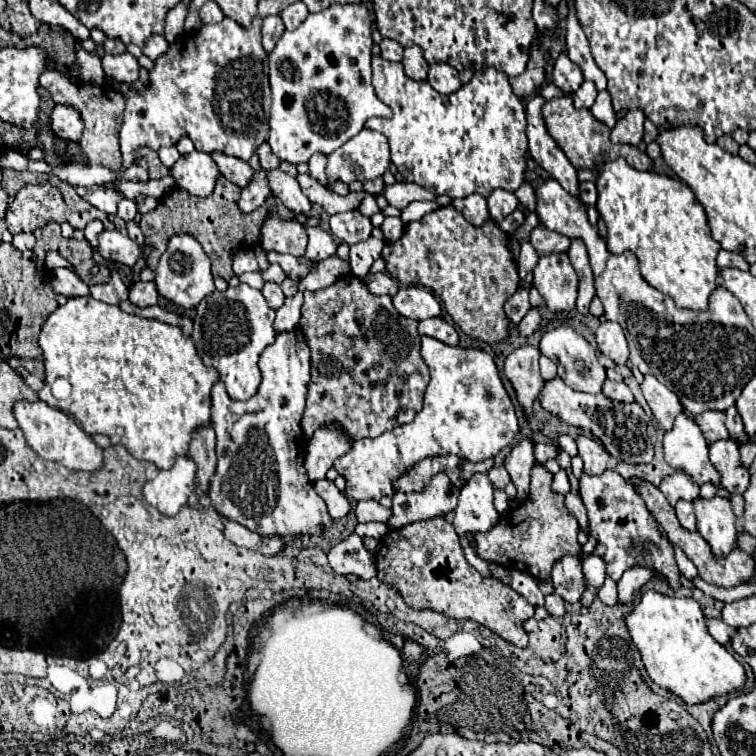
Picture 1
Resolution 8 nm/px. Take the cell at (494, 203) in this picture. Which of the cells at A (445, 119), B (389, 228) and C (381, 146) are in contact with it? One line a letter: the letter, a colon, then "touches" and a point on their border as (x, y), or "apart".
A: touches (500, 188)
B: apart
C: apart

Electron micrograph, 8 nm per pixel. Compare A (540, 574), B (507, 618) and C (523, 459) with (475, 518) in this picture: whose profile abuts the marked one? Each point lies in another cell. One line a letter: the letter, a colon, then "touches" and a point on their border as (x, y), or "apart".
A: touches (490, 527)
B: touches (454, 529)
C: apart

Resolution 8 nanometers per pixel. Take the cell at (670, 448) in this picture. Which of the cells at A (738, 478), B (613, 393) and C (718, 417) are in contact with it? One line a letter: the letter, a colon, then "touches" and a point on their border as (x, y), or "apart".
A: touches (713, 465)
B: apart
C: touches (700, 430)

